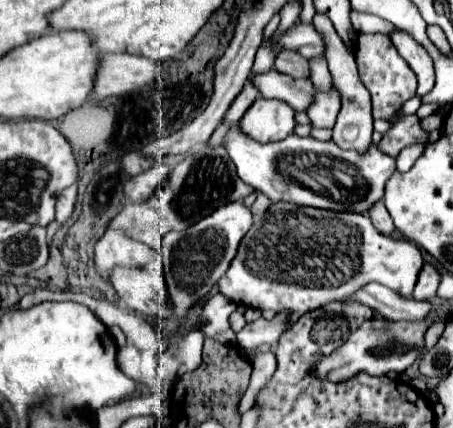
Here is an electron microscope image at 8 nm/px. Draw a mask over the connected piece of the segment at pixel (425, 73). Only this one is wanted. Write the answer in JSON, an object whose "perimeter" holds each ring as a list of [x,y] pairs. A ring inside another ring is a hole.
{"perimeter":[[[396,31],[390,35],[392,43],[396,45],[398,53],[408,61],[412,71],[418,77],[418,95],[426,95],[434,87],[434,63],[426,49],[416,43],[406,31]]]}

